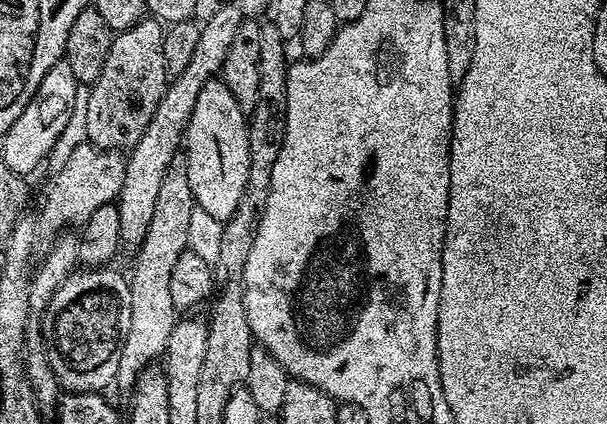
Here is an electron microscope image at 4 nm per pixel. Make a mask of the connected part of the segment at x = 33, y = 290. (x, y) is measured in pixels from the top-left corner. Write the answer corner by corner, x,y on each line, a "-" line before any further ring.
64,233
55,240
52,252
40,263
40,268
35,268
28,285
28,328
26,329
26,341
24,346
26,354
24,356
24,369
28,376
28,383
32,387
32,393
36,397
37,404
41,408
55,408
62,395
62,388
52,371
52,361
50,358
50,347
44,344
44,335
40,332
40,318
45,318
48,310
48,302
58,293
58,289
77,270
80,258
78,257
78,245
80,244
79,234

